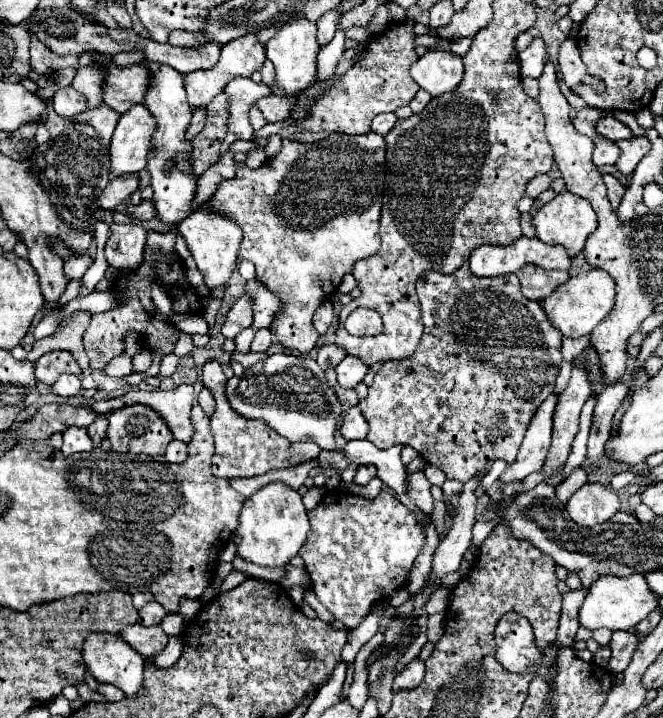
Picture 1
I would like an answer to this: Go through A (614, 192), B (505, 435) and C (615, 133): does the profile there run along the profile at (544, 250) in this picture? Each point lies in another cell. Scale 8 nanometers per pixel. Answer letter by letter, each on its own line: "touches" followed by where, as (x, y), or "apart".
A: apart
B: touches (486, 276)
C: apart

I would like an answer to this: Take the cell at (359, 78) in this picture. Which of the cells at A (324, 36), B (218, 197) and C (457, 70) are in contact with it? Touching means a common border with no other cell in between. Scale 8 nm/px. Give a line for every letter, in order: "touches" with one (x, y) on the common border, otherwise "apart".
A: apart
B: touches (350, 133)
C: touches (411, 74)

